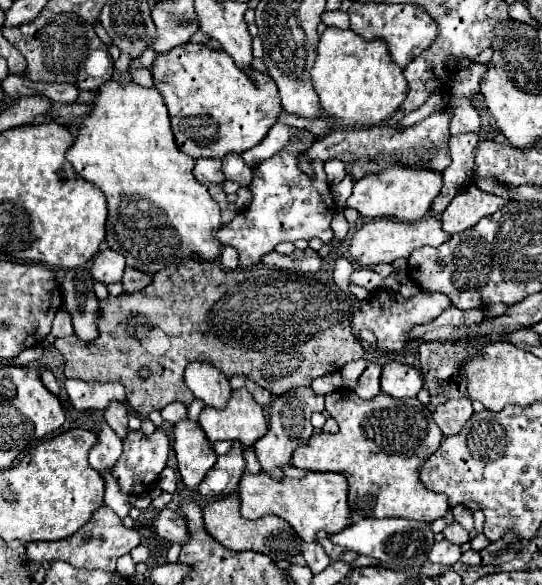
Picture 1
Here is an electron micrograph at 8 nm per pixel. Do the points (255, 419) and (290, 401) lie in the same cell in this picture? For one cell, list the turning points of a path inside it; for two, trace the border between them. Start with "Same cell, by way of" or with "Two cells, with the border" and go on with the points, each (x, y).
Two cells, with the border (254, 448), (255, 444), (260, 439), (263, 439), (263, 436), (267, 435), (270, 428), (266, 409)

